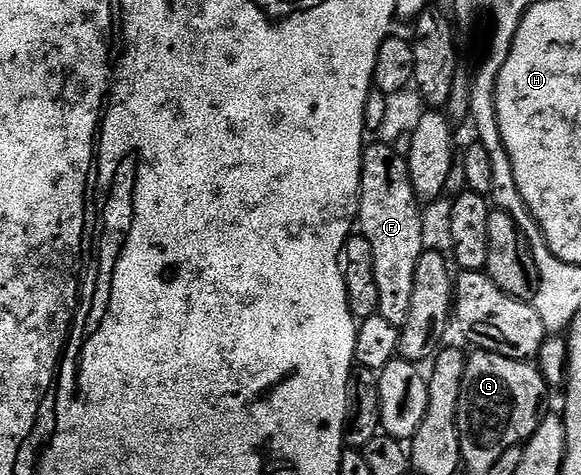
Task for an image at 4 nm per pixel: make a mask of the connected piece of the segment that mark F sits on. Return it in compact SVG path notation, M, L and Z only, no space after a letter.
M384 143L365 146L360 170L359 234L370 241L374 249L374 281L378 281L378 305L380 315L390 325L404 327L410 317L410 297L414 293L414 269L418 257L426 249L424 243L424 219L420 216L422 204L416 198L408 161L392 147Z

